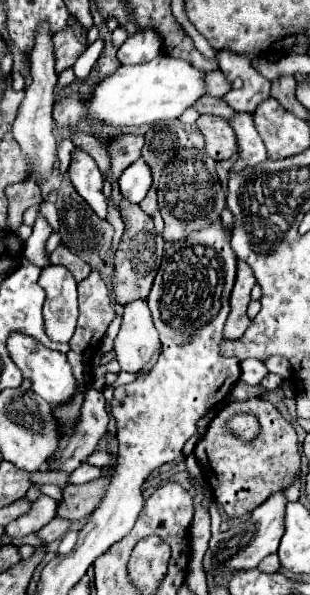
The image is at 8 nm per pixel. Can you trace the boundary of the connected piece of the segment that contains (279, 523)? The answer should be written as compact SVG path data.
M284 491L274 493L262 505L254 509L248 519L242 519L236 527L222 533L216 523L212 523L212 539L204 555L204 571L210 577L222 577L224 573L234 573L240 569L254 569L266 555L276 553L280 539L284 535L284 515L286 515Z

